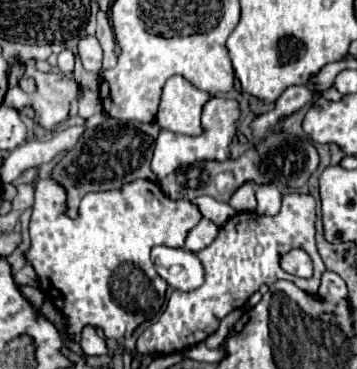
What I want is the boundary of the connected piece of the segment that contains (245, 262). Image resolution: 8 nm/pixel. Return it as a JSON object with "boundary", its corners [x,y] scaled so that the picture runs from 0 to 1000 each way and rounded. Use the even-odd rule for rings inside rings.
{"boundary":[[[804,523],[793,528],[787,572],[765,588],[725,577],[664,577],[641,604],[613,621],[608,648],[563,675],[552,696],[574,724],[574,767],[541,789],[485,789],[473,805],[473,832],[389,919],[378,951],[395,957],[490,957],[574,924],[619,875],[619,864],[664,832],[681,832],[692,810],[742,767],[759,772],[776,756],[821,762],[838,783],[860,794],[888,794],[910,718],[882,669],[882,561],[888,545],[866,523]],[[815,675],[849,675],[877,707],[877,751],[849,756],[810,745],[787,729],[782,707]]]}

